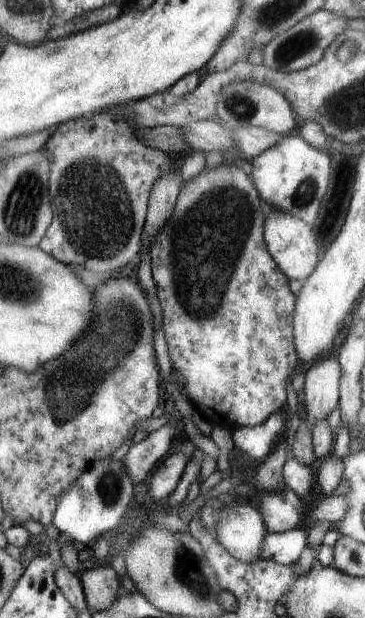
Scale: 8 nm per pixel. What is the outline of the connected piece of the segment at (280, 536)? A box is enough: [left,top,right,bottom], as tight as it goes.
[255,525,309,565]

